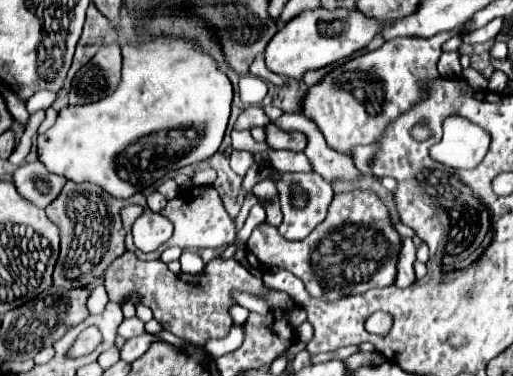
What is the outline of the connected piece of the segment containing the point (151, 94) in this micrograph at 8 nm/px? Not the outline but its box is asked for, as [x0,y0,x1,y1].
[37,38,233,198]

